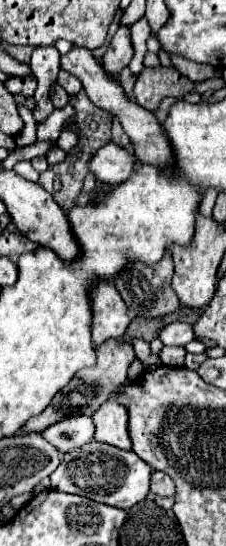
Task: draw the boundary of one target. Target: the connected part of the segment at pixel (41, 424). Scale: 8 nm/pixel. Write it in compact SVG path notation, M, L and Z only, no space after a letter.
M111 338L109 342L103 342L101 346L97 346L95 352L97 352L97 364L93 368L79 370L75 374L75 378L65 386L65 390L59 390L55 394L53 402L39 416L31 418L23 426L23 432L43 432L53 422L59 422L59 420L75 416L75 414L87 414L87 416L91 416L105 400L109 400L109 396L115 394L117 386L123 386L127 382L127 372L129 372L133 360L137 358L135 350L133 350L133 346L129 342L125 342L125 340L113 340Z

